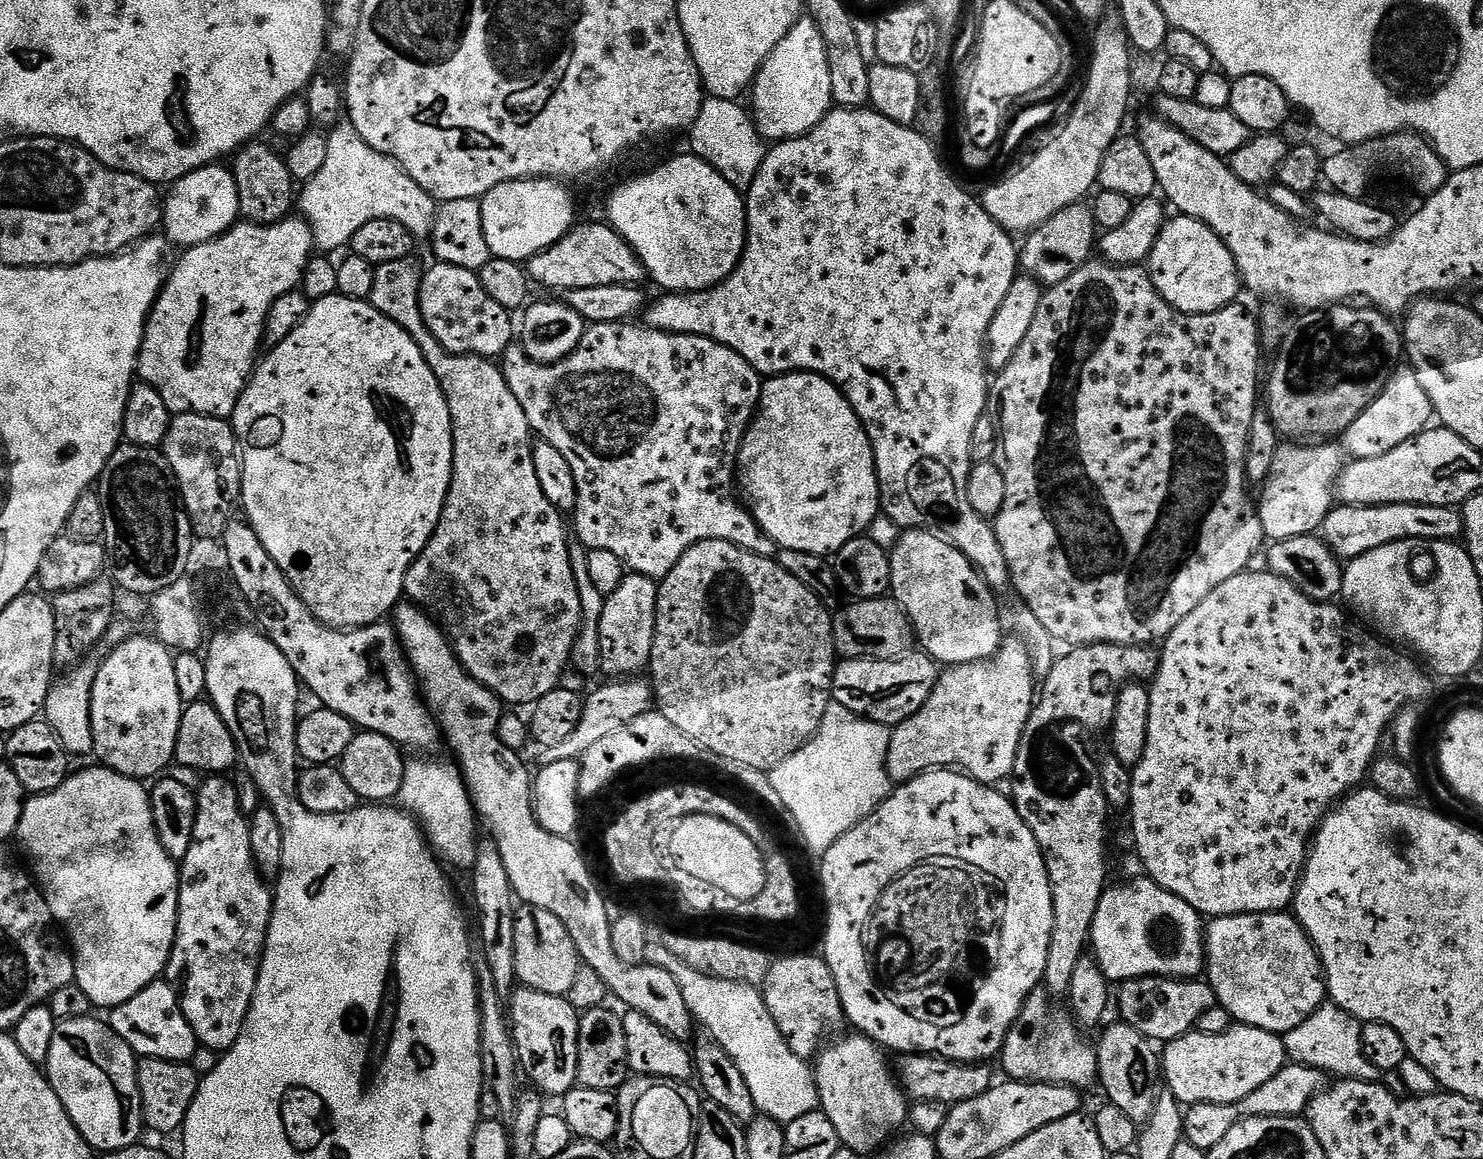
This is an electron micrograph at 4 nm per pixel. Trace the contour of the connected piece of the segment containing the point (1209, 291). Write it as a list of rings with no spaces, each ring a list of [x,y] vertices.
[[[1176,214],[1165,223],[1164,228],[1158,234],[1158,242],[1154,242],[1154,250],[1148,255],[1146,271],[1152,277],[1152,285],[1171,308],[1177,308],[1185,312],[1187,316],[1201,316],[1207,312],[1217,312],[1220,308],[1227,308],[1229,304],[1237,299],[1240,288],[1242,292],[1242,281],[1240,272],[1236,269],[1234,254],[1206,226],[1201,220],[1195,220],[1192,216]]]

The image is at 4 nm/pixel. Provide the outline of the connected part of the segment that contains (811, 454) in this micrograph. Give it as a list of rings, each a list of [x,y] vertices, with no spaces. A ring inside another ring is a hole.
[[[785,372],[782,376],[774,376],[763,381],[759,405],[749,423],[747,432],[744,434],[744,441],[740,443],[740,452],[736,456],[736,471],[739,487],[741,484],[745,494],[752,499],[750,511],[755,516],[756,523],[780,548],[802,550],[806,554],[818,554],[827,557],[829,554],[834,554],[842,546],[846,546],[846,542],[850,542],[855,536],[865,535],[874,522],[874,518],[881,515],[882,512],[880,480],[876,477],[876,459],[864,424],[850,406],[850,402],[841,394],[839,388],[830,383],[825,376],[819,376],[817,372]]]

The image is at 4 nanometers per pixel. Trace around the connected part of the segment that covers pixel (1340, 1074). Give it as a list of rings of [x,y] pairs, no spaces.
[[[1325,1002],[1302,1022],[1302,1026],[1294,1026],[1294,1030],[1283,1033],[1284,1055],[1291,1063],[1317,1068],[1321,1074],[1333,1072],[1333,1077],[1345,1080],[1379,1081],[1382,1073],[1370,1066],[1366,1054],[1362,1054],[1361,1027],[1361,1021],[1349,1012],[1337,1004]]]

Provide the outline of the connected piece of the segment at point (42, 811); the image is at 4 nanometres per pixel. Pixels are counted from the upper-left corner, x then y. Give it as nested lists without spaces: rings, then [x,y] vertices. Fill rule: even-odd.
[[[95,766],[84,768],[81,772],[73,771],[68,779],[62,782],[52,792],[42,792],[25,799],[22,818],[16,827],[15,839],[20,840],[20,848],[28,855],[27,867],[34,877],[34,883],[44,896],[46,906],[50,906],[53,921],[61,929],[68,931],[67,943],[76,962],[75,984],[80,987],[82,994],[90,998],[90,1002],[97,1009],[111,1010],[122,1002],[130,1002],[134,994],[138,994],[146,986],[165,975],[164,967],[168,959],[173,959],[176,946],[176,919],[178,918],[178,902],[180,901],[180,869],[177,861],[162,846],[158,838],[158,830],[154,826],[152,817],[152,798],[149,789],[139,780],[132,780],[128,776],[118,774],[112,768]]]

